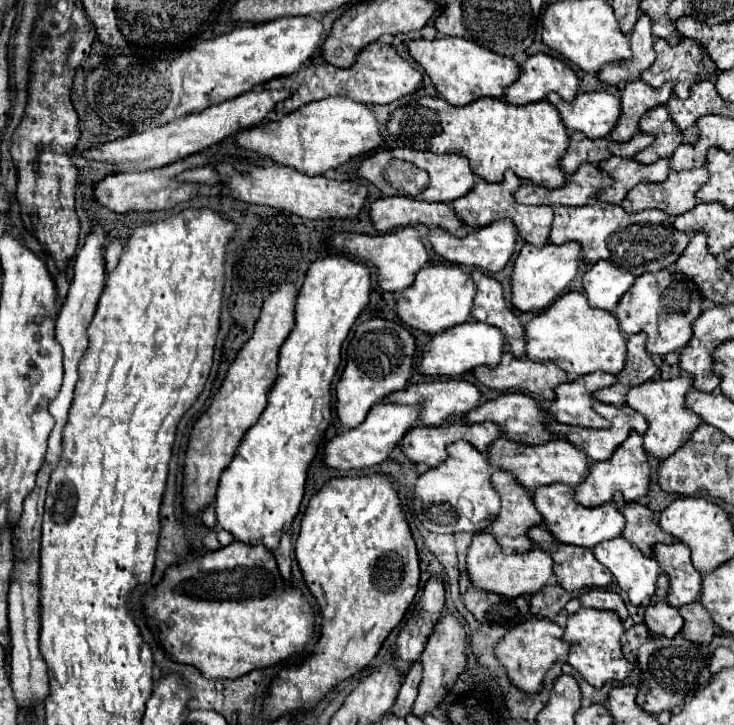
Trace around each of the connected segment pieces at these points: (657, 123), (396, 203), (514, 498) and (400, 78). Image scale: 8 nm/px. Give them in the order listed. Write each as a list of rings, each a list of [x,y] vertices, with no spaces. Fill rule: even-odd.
[[[658,106],[646,112],[646,116],[642,116],[638,122],[638,130],[654,136],[654,142],[634,156],[640,164],[654,164],[660,158],[668,158],[680,144],[698,140],[696,128],[690,128],[690,132],[680,132],[676,128],[666,112],[666,106]]]
[[[406,196],[378,198],[370,204],[370,220],[378,232],[388,232],[408,224],[440,226],[454,236],[466,236],[470,228],[462,224],[444,202],[424,202]]]
[[[494,470],[492,476],[490,476],[490,482],[494,484],[494,490],[498,492],[498,496],[500,496],[502,502],[500,502],[500,514],[496,516],[496,520],[484,532],[492,534],[496,538],[496,542],[502,546],[504,554],[530,550],[534,544],[526,536],[526,532],[528,532],[528,528],[532,528],[532,526],[536,526],[536,524],[542,522],[542,518],[538,516],[538,510],[534,508],[532,496],[526,492],[526,488],[522,488],[520,484],[516,484],[514,478],[508,472],[504,472],[504,470]]]
[[[374,42],[358,52],[358,56],[350,68],[340,70],[340,68],[334,68],[328,64],[312,64],[312,66],[300,68],[292,76],[270,80],[264,88],[290,90],[290,96],[276,106],[278,114],[288,114],[308,102],[322,100],[328,96],[344,96],[344,98],[350,98],[350,100],[362,102],[362,104],[388,104],[388,102],[394,102],[394,100],[414,92],[420,86],[420,82],[422,82],[422,74],[418,70],[414,70],[406,60],[402,60],[390,44]]]

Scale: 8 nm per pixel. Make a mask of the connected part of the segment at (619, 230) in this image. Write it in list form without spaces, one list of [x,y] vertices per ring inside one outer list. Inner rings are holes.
[[[592,202],[582,208],[554,208],[554,222],[548,240],[552,244],[574,240],[582,244],[582,260],[586,264],[608,260],[620,270],[642,276],[644,272],[668,270],[684,252],[690,236],[686,236],[686,232],[678,232],[672,226],[672,220],[660,210],[642,210],[632,214],[620,206]]]

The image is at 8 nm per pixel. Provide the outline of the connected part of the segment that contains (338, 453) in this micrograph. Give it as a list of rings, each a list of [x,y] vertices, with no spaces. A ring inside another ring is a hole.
[[[392,402],[374,404],[374,408],[370,408],[366,420],[360,426],[334,436],[326,444],[322,464],[326,468],[334,468],[334,470],[362,470],[362,468],[380,464],[388,458],[390,450],[412,428],[412,424],[416,424],[416,420],[418,420],[418,408],[400,406],[400,404],[392,404]]]

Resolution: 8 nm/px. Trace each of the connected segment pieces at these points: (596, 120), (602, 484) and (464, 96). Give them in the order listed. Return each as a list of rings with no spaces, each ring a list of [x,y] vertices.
[[[604,90],[578,92],[572,102],[550,94],[548,102],[558,108],[560,118],[568,130],[578,130],[586,138],[606,138],[620,116],[620,100]]]
[[[630,432],[630,436],[620,444],[620,448],[614,450],[610,460],[590,464],[584,482],[574,488],[574,500],[584,506],[598,506],[608,504],[614,492],[622,492],[624,500],[632,502],[648,494],[648,484],[650,484],[650,466],[648,466],[648,454],[642,448],[642,436],[638,432]]]
[[[442,36],[434,40],[420,38],[420,40],[410,40],[406,46],[410,56],[430,76],[440,98],[448,100],[452,106],[466,106],[482,96],[502,98],[504,88],[508,88],[520,76],[520,66],[512,58],[498,56],[464,38],[450,38],[450,36]]]

